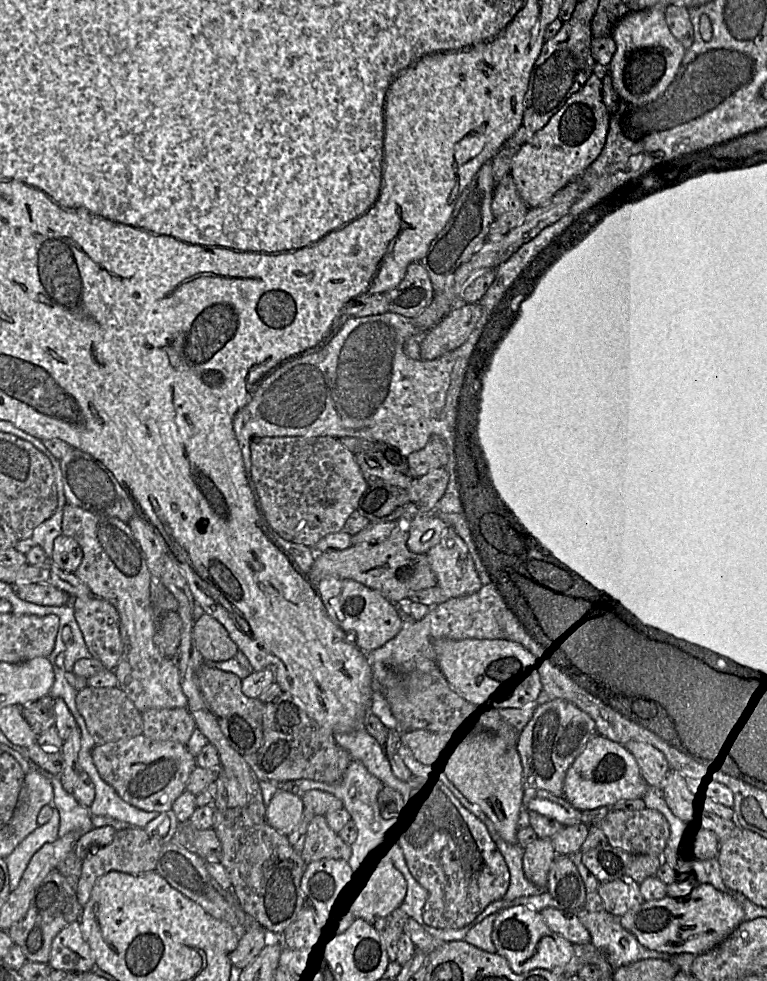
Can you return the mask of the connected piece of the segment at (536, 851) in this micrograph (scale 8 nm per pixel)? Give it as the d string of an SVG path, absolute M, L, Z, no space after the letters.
M537 838L524 848L524 874L540 890L546 891L548 873L555 857L556 852L550 838Z

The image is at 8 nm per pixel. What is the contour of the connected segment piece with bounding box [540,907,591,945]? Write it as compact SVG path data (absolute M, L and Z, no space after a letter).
M545 908L540 914L546 925L574 945L591 944L591 935L578 915L555 908Z

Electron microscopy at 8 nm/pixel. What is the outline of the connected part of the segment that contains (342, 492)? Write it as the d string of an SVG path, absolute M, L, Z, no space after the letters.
M254 437L250 443L251 477L264 515L271 526L287 541L313 547L320 539L341 532L346 520L357 509L358 501L368 484L355 455L340 441L320 437Z

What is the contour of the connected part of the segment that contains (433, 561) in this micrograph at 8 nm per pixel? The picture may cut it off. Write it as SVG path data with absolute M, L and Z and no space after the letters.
M447 528L440 542L432 547L426 556L432 571L436 575L437 585L448 599L474 594L482 587L466 545L453 528Z

